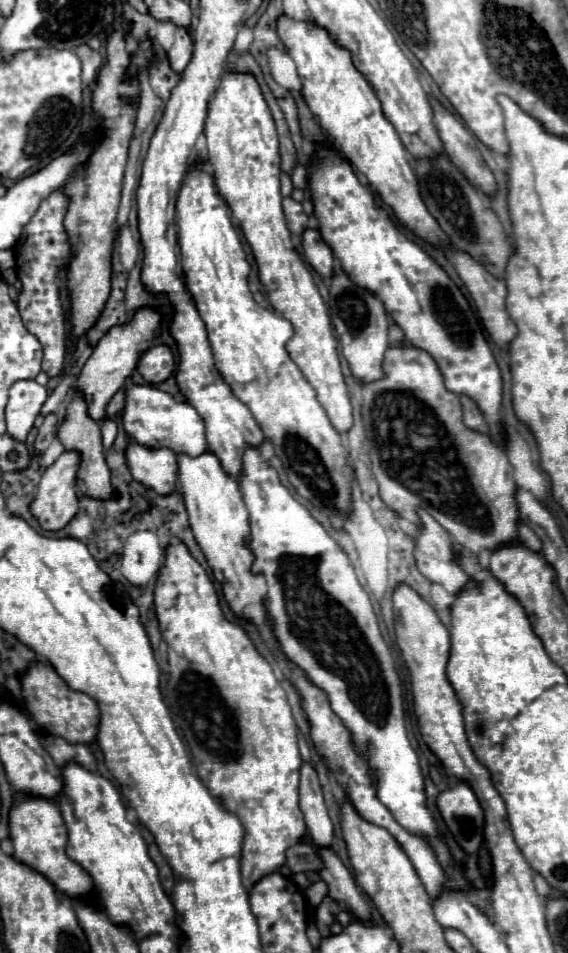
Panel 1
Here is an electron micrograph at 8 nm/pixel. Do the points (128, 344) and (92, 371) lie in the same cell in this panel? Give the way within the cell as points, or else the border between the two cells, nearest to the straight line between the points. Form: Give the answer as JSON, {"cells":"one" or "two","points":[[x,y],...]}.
{"cells":"one","points":[[130,354],[106,364]]}

